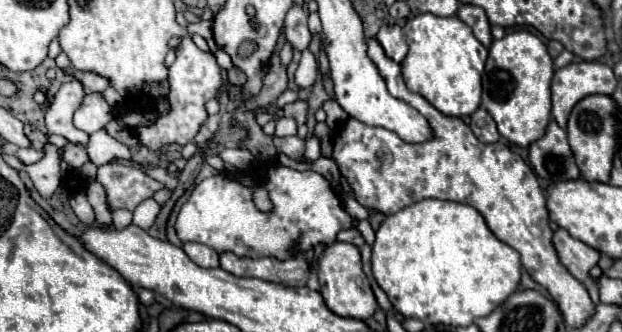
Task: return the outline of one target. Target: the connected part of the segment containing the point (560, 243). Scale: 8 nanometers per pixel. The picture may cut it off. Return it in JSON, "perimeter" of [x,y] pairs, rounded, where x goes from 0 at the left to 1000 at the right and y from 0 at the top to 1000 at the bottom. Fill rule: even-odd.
{"perimeter":[[[897,684],[891,696],[891,714],[887,714],[887,738],[897,762],[897,780],[900,792],[929,840],[939,852],[939,864],[945,870],[952,907],[965,907],[961,901],[961,864],[958,852],[952,846],[952,834],[945,828],[945,816],[961,792],[965,780],[965,762],[945,738],[939,738],[936,726],[923,720],[910,690]]]}

